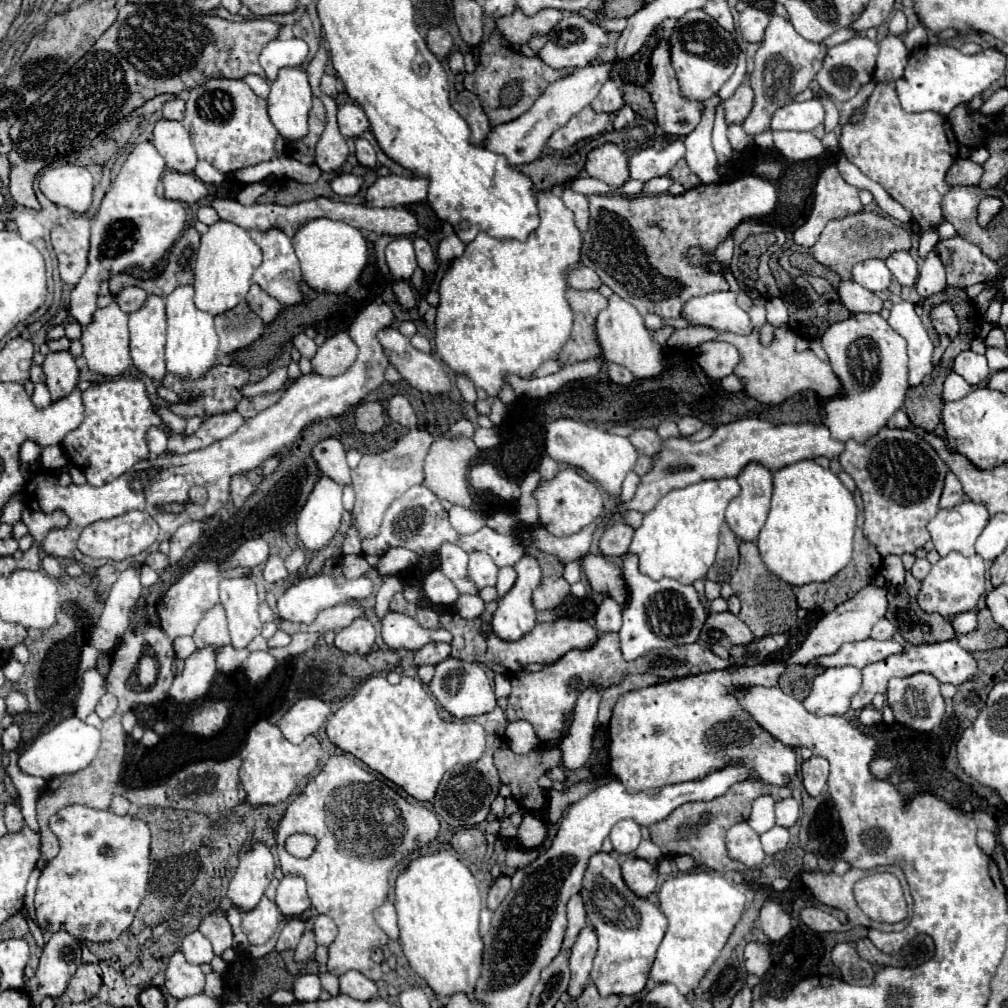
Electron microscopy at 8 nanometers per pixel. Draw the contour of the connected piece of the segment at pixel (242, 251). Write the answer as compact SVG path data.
M216 222L210 226L206 234L202 234L202 242L196 256L194 268L194 304L198 310L208 312L212 316L224 314L232 310L240 300L246 298L252 274L262 262L262 250L250 238L250 232L232 224L232 222Z

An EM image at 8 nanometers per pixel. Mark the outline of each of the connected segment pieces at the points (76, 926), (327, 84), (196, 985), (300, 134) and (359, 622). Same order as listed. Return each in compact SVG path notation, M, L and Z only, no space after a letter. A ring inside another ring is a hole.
M64 806L50 820L50 830L60 842L60 852L52 858L40 876L34 908L36 922L42 932L66 930L78 940L90 942L110 942L116 940L130 924L132 918L146 894L148 888L148 870L150 870L150 830L146 822L126 814L116 816L110 810L96 810L88 806Z
M324 74L322 80L320 80L320 90L326 94L326 96L336 96L338 90L336 90L336 76L332 74Z
M176 952L166 968L166 990L178 1000L200 994L204 992L204 972L200 966L188 964L182 952Z
M282 68L270 86L268 116L286 142L300 140L308 134L310 104L312 90L306 72L300 68Z
M362 616L356 618L350 626L336 632L336 648L344 652L356 652L356 654L368 654L374 646L376 630L374 626Z

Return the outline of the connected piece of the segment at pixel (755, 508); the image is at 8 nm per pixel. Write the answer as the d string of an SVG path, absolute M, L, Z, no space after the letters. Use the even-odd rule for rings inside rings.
M748 464L736 480L742 492L728 504L726 522L738 540L756 542L770 510L772 472L760 464Z

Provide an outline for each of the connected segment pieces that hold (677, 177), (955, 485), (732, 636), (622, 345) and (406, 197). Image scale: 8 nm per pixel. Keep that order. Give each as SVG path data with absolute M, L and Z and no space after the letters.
M680 160L680 162L676 164L676 168L670 172L670 178L672 178L674 182L680 182L686 190L696 188L696 186L700 184L700 180L690 172L690 168L688 168L686 160Z
M948 472L946 484L944 484L944 490L942 490L942 498L940 498L940 508L952 508L952 506L960 504L962 500L964 500L962 484L952 472Z
M732 612L722 614L710 614L702 632L700 640L704 644L720 644L724 648L732 646L748 646L754 640L752 630Z
M614 294L608 300L608 308L598 314L596 330L598 330L598 340L602 346L604 360L628 368L634 374L634 378L656 378L662 374L664 370L662 346L652 340L650 332L644 326L644 318L638 314L638 310L630 302Z
M390 174L386 178L376 178L376 182L366 190L366 202L370 206L406 206L414 202L424 202L428 194L428 180L424 178L404 178Z

